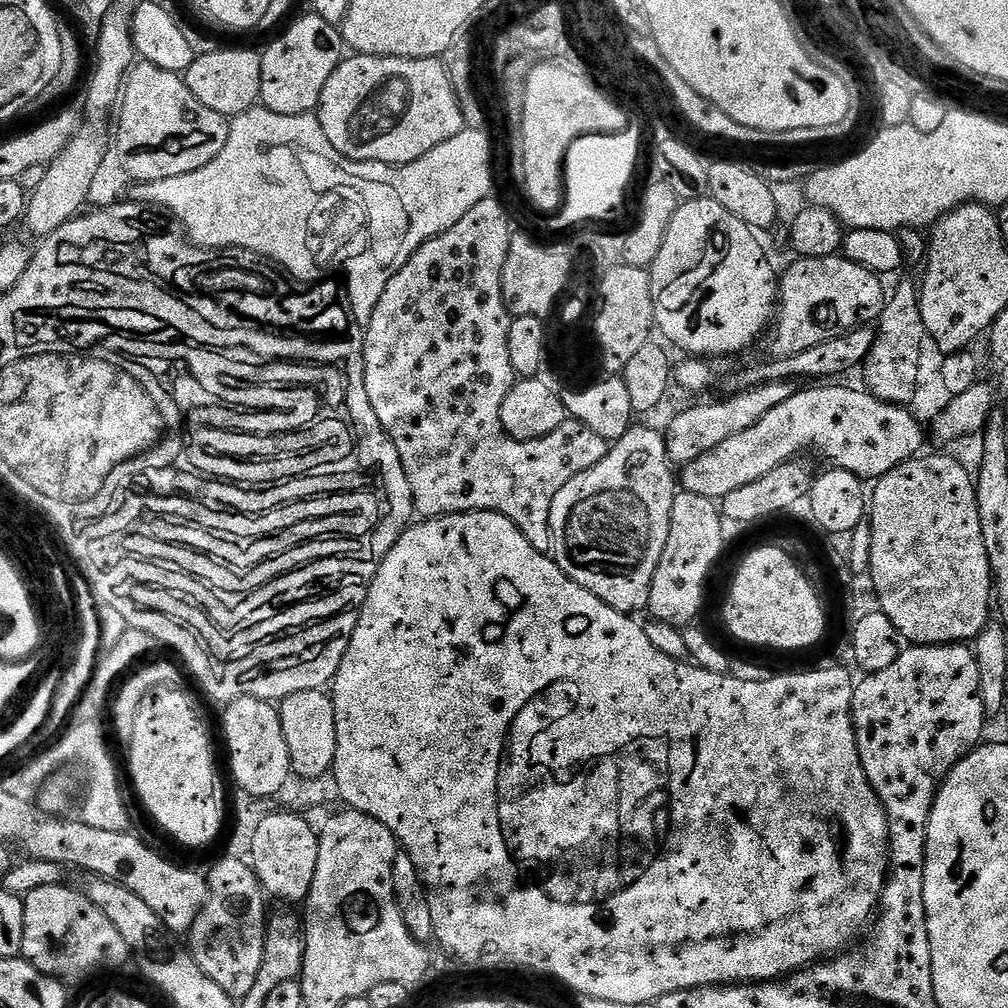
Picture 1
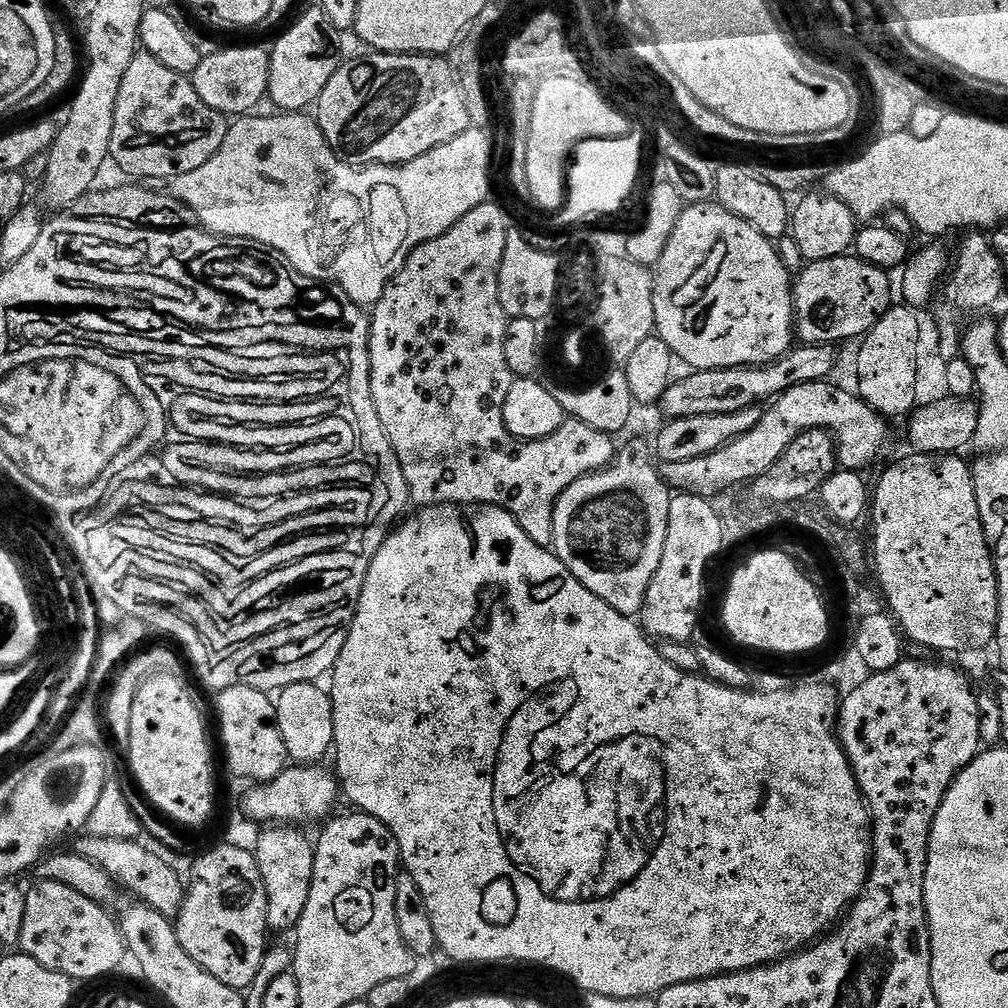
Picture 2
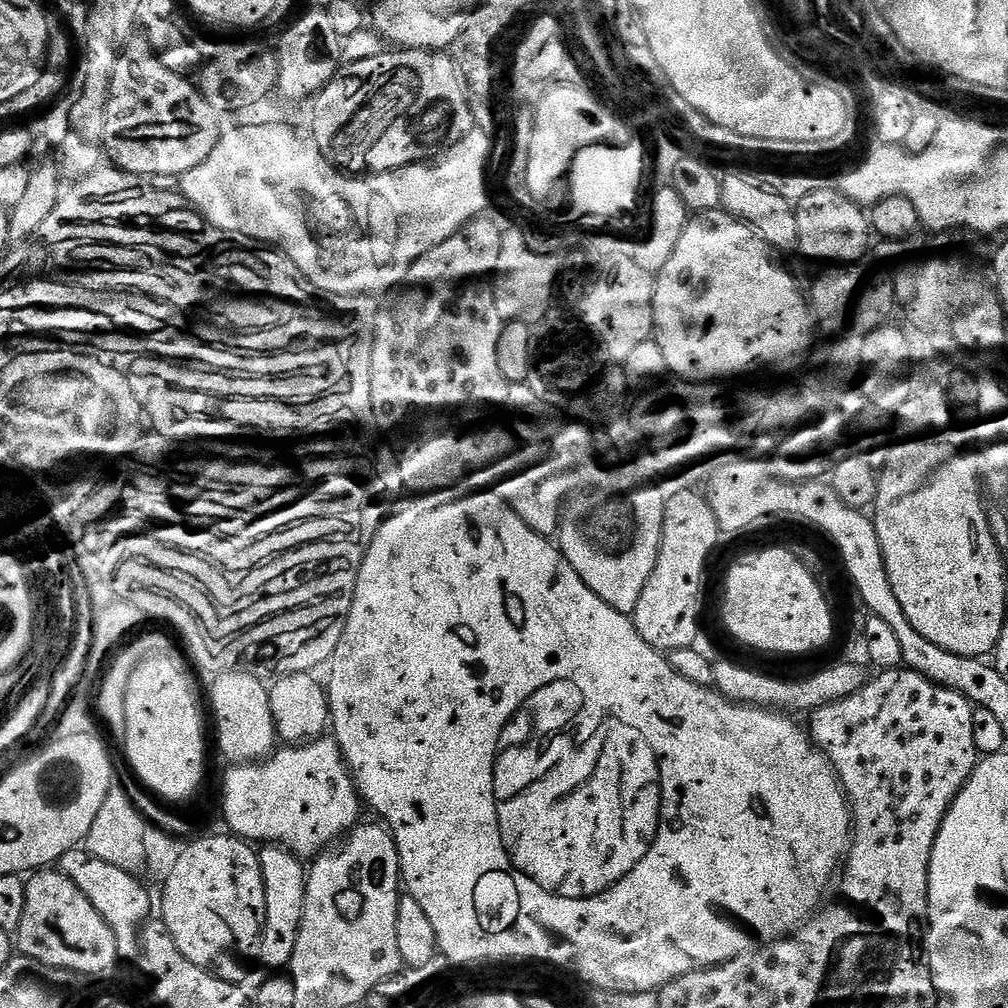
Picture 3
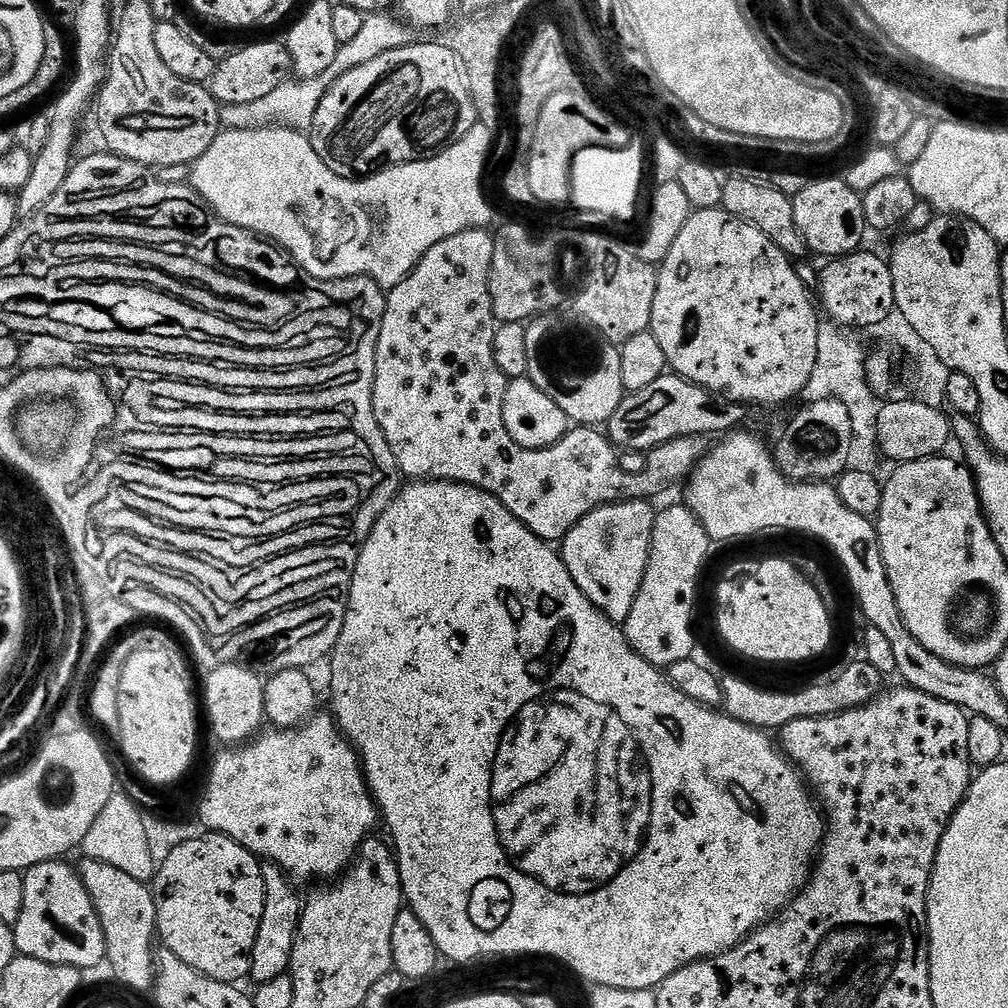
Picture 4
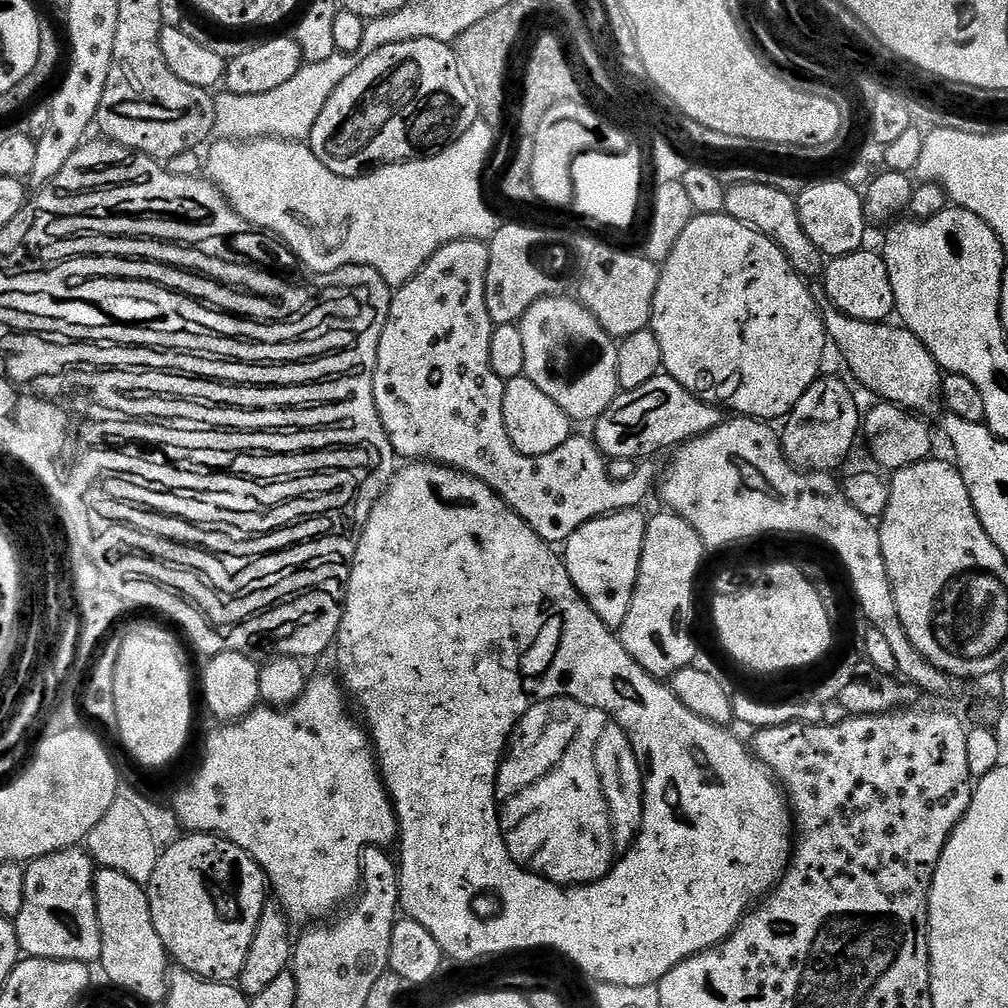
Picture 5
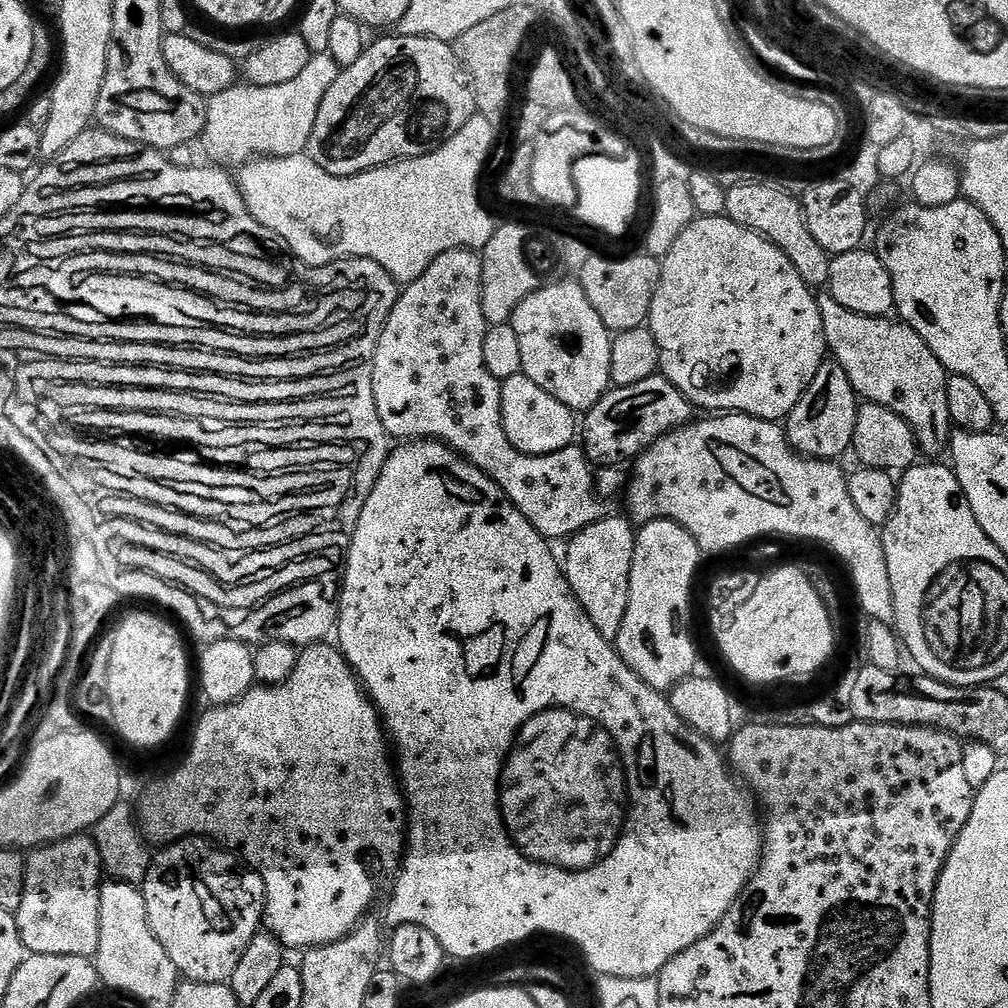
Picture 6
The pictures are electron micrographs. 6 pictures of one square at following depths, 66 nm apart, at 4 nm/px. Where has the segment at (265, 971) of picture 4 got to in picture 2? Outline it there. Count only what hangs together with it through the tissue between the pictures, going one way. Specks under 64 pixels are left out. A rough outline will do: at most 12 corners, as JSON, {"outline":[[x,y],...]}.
{"outline":[[296,826],[265,827],[254,851],[268,926],[291,933],[316,850]]}

